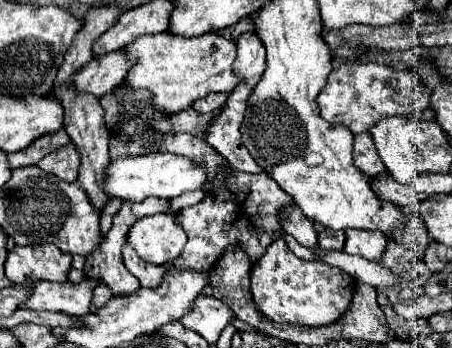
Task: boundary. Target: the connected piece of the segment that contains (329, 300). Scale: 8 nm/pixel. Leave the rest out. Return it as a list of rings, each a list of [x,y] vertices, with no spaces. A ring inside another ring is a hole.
[[[285,239],[273,241],[265,255],[251,269],[251,295],[261,315],[275,323],[321,327],[335,323],[349,307],[355,293],[355,279],[345,271],[321,261],[299,259]]]

